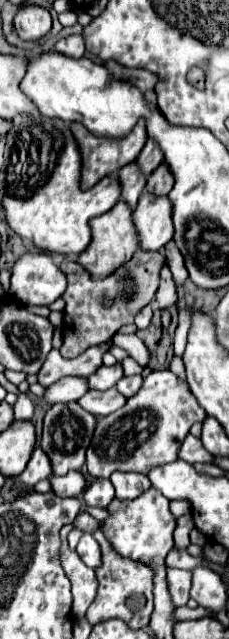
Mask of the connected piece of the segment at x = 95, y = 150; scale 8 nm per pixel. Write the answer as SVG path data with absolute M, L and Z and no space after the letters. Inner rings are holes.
M139 120L137 126L131 130L131 134L121 138L121 140L97 138L97 136L89 134L89 130L83 124L79 124L79 122L73 122L69 126L69 130L73 132L73 136L77 140L77 146L79 146L79 152L81 152L81 180L79 180L79 186L85 188L85 190L95 186L101 178L105 178L109 174L115 174L121 166L135 162L135 158L139 156L141 148L145 146L145 140L147 140L147 132L145 132L145 122L143 120Z

